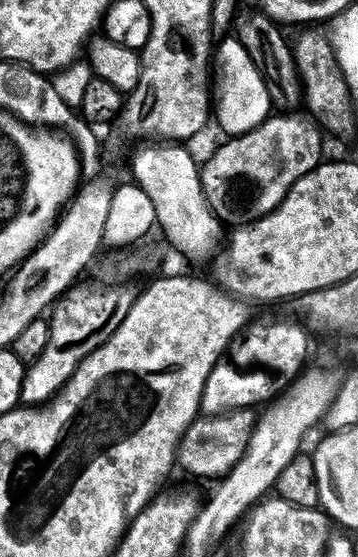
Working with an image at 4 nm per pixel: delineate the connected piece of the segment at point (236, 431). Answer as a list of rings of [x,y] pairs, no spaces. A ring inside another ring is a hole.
[[[241,408],[237,412],[229,412],[222,416],[204,415],[193,421],[179,444],[178,467],[184,468],[191,476],[200,476],[203,480],[218,481],[227,477],[247,453],[251,437],[257,427],[255,415],[252,409]]]

